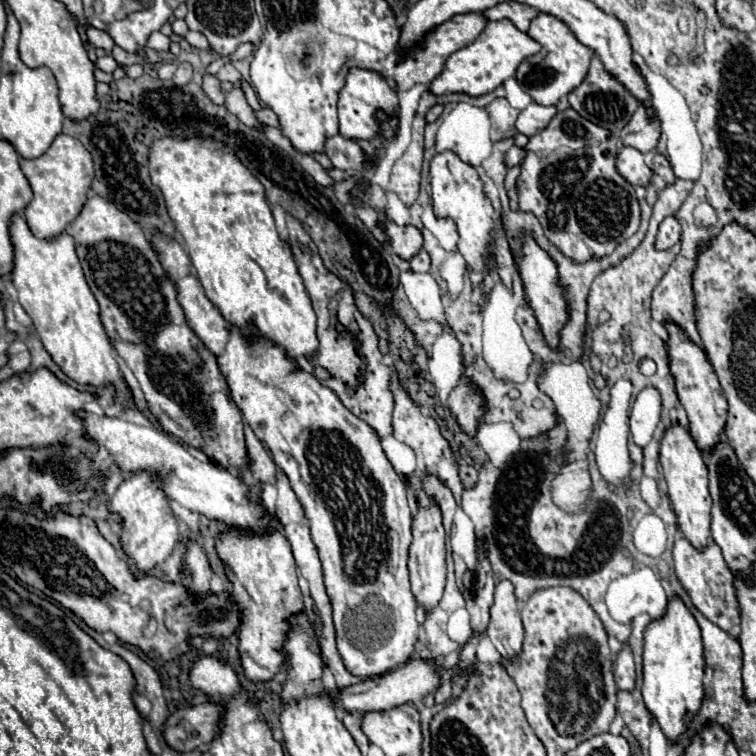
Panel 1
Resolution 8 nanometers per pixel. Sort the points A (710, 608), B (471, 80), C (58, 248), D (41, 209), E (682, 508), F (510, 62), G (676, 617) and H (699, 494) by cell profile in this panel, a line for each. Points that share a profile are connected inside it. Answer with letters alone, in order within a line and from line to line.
A
B F
C
D
E H
G

